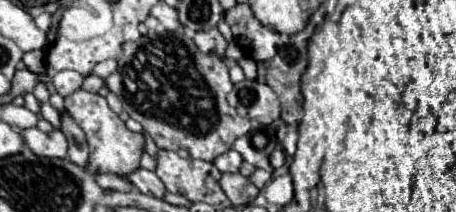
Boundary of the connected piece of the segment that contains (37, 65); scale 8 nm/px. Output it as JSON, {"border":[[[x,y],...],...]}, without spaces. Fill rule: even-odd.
{"border":[[[42,49],[24,53],[24,59],[22,59],[22,61],[26,63],[26,67],[28,67],[30,71],[36,71],[36,73],[40,73],[40,71],[46,69],[46,53],[44,53]]]}

